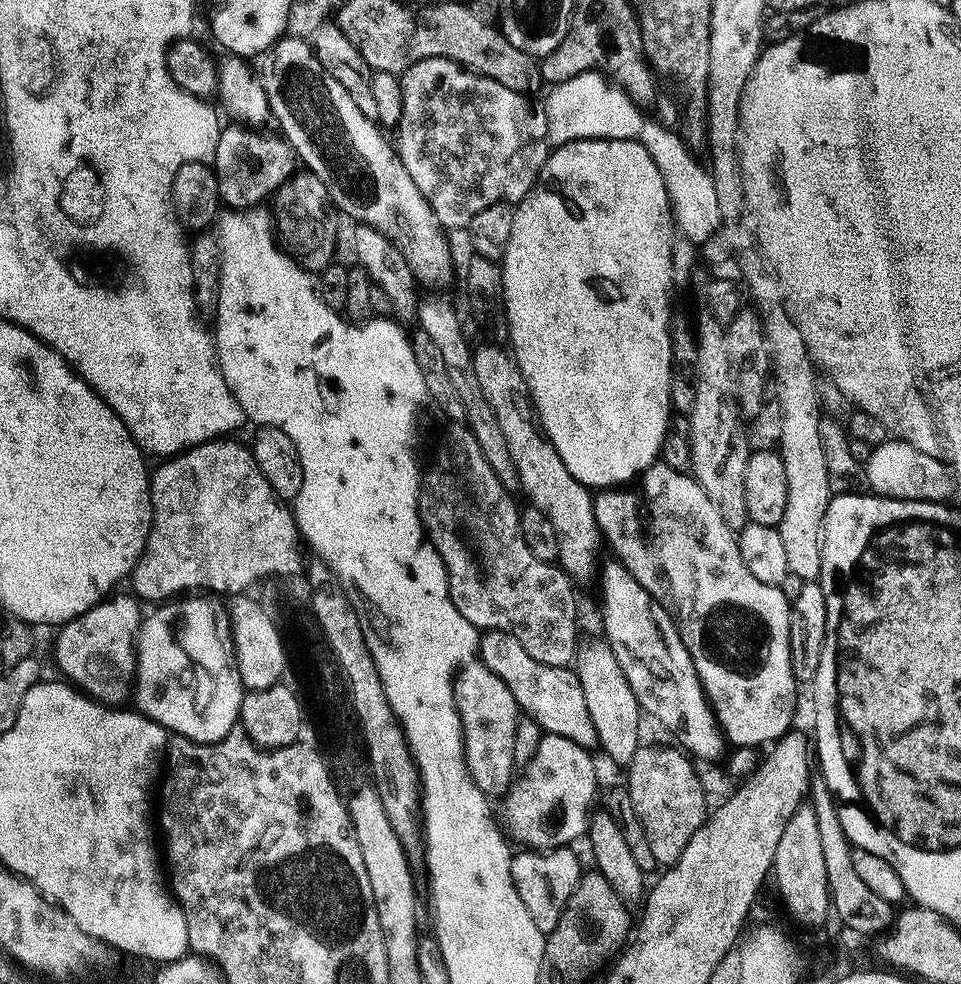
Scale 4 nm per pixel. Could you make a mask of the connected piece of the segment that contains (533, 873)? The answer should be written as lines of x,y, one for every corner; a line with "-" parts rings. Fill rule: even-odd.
571,847
552,848
549,852
537,852
535,850
520,850
512,858
512,877
514,886
526,902
526,910
530,910
530,918
538,925
542,934
549,936
554,930
558,930
558,922
562,922
562,914
574,898
574,890
578,890
582,867
580,860
572,853

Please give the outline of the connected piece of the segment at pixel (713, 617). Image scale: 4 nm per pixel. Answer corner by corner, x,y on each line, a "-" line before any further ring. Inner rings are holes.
657,462
643,473
643,480
644,489
641,492
600,490
595,493
596,521
603,539
624,563
628,571
625,573
630,574
631,579
637,580
663,608
672,613
725,741
729,745
734,744
732,746
737,749
760,750
764,748
763,744
775,745
793,727
792,711
796,708
796,700
792,697
798,688
793,672
793,605
783,596
780,588
758,582
758,578
746,570
737,533
726,526
726,520
714,502
706,498
706,490
702,490
695,476
-
752,628
760,631
761,648
756,660
752,660
750,649
740,645
740,632
748,636

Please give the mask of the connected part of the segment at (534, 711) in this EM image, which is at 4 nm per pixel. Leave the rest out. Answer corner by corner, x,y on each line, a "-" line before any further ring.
488,632
486,648
487,644
486,663
490,674
506,684
527,719
536,723
544,734
570,738
570,742
589,750
599,745
600,739
594,730
590,710
586,710
586,694
582,694
580,679
572,668
555,668
534,662
534,658
526,654
522,642
518,642
511,632

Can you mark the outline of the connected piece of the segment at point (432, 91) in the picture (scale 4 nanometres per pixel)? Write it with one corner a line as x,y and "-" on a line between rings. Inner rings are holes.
430,58
426,62
418,62
418,66
410,66
410,70
402,77
402,106
404,109
402,110
402,122
398,129
400,161
406,166
406,170
410,170
410,178
414,178
414,184
418,186
418,190
422,190
422,194
431,202
436,217
446,230
453,230
452,228
471,229
474,218
478,218
478,214
482,214
482,210
490,210
490,206
499,204
518,206
526,197
536,191
536,185
540,183
540,175
550,155
550,141
548,138
548,113
543,107
535,108
532,103
533,101
529,97
518,94
514,90
506,90
506,86
485,76
479,76
477,72
463,68
460,64
455,64
454,61
446,58

